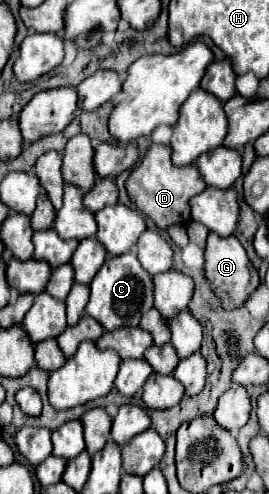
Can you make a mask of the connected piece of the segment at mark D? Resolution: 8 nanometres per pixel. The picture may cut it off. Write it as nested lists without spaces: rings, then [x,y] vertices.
[[[156,143],[148,147],[140,165],[126,179],[126,191],[130,195],[130,201],[142,213],[146,213],[158,229],[166,229],[170,225],[188,225],[192,221],[188,201],[204,189],[206,185],[202,185],[202,177],[198,177],[198,169],[194,169],[194,165],[174,167],[174,163],[170,161],[170,147]]]

